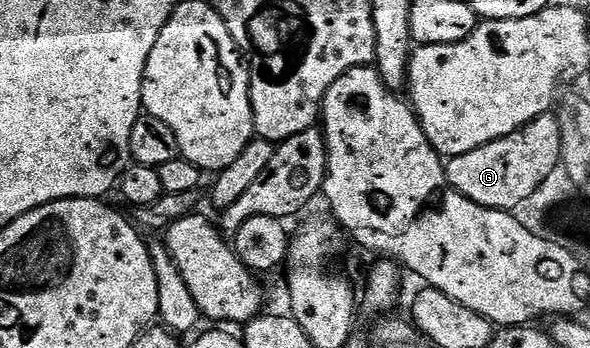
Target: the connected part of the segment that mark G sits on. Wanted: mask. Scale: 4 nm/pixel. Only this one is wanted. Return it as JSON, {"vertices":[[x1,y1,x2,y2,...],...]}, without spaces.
{"vertices":[[556,113,541,114,535,120,528,122,523,128,511,132,511,136,503,136,491,144,483,144,471,152,463,152,463,156,455,156,445,162,447,180,465,198,470,198,475,204,486,206,492,210,507,210,512,212,517,204,531,196,543,180,547,179,552,170,562,165,561,160,561,120]]}

